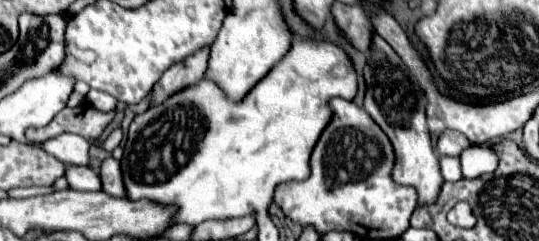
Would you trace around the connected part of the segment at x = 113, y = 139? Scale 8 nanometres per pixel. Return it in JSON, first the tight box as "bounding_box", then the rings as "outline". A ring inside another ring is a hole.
{"bounding_box":[100,128,122,152],"outline":[[[116,128],[116,130],[112,130],[112,134],[110,134],[102,144],[100,144],[100,148],[106,150],[106,152],[110,152],[110,150],[114,150],[120,142],[122,142],[122,130]]]}

